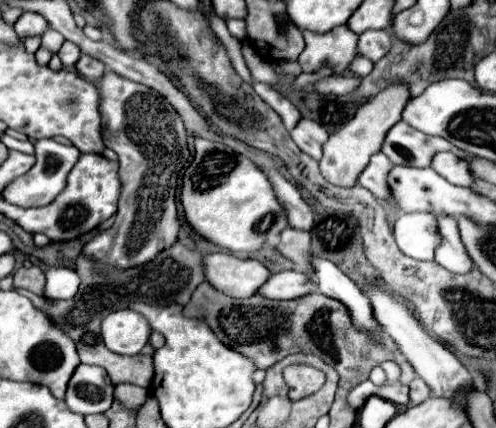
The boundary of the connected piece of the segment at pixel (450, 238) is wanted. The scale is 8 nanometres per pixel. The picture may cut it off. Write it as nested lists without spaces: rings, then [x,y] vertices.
[[[439,216],[439,234],[441,246],[435,252],[435,262],[455,274],[471,272],[475,264],[471,256],[467,256],[467,250],[461,242],[457,220],[451,216]]]

